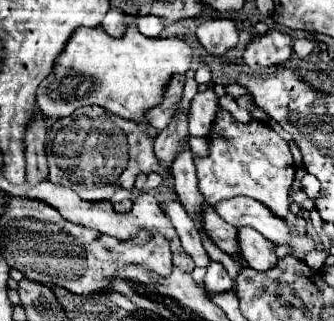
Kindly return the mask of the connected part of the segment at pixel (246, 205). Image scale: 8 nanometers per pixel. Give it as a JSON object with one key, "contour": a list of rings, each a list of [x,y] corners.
{"contour":[[[238,195],[228,201],[220,201],[214,209],[230,225],[234,227],[252,225],[274,245],[290,247],[292,255],[298,259],[306,259],[308,253],[318,251],[318,243],[308,233],[296,233],[296,229],[292,229],[288,221],[276,217],[266,205],[260,205],[260,201],[252,197]]]}

